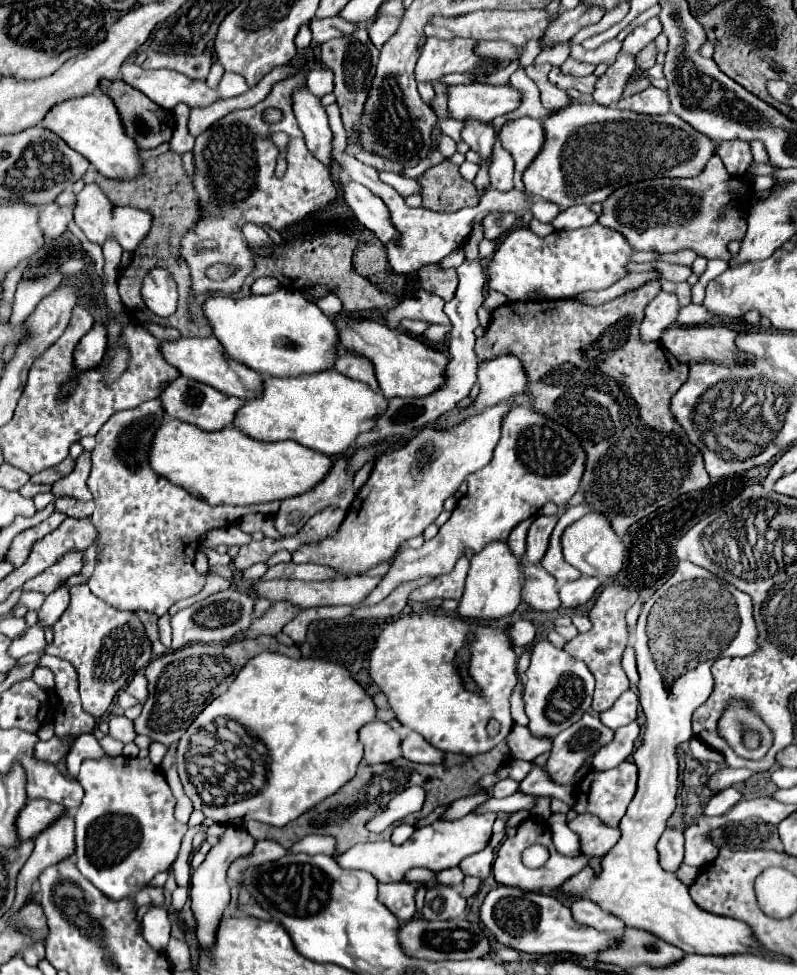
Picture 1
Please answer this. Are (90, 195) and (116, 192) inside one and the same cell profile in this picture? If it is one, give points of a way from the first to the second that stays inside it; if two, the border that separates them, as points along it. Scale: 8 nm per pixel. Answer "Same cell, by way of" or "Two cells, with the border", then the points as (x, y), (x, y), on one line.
Two cells, with the border (85, 184), (95, 183), (115, 206), (135, 207), (136, 209), (148, 212), (152, 216), (149, 231), (133, 252)

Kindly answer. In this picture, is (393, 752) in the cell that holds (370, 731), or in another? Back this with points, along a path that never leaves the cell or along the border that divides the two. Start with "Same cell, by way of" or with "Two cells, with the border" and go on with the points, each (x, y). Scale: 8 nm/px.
Same cell, by way of (383, 740)

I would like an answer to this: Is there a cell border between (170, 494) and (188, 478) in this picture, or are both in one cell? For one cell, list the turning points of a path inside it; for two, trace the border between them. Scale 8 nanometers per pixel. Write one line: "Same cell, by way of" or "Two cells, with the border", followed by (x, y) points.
Two cells, with the border (149, 461), (152, 469), (158, 475), (163, 475), (172, 483), (184, 487), (194, 497), (202, 499), (202, 501), (210, 505), (217, 506)

